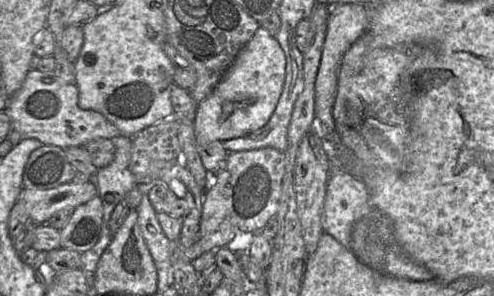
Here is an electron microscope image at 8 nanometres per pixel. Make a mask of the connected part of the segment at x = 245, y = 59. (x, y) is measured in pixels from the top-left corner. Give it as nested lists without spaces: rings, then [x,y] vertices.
[[[260,26],[212,93],[198,105],[194,120],[198,147],[245,136],[265,126],[277,106],[285,76],[285,53],[276,38]]]

